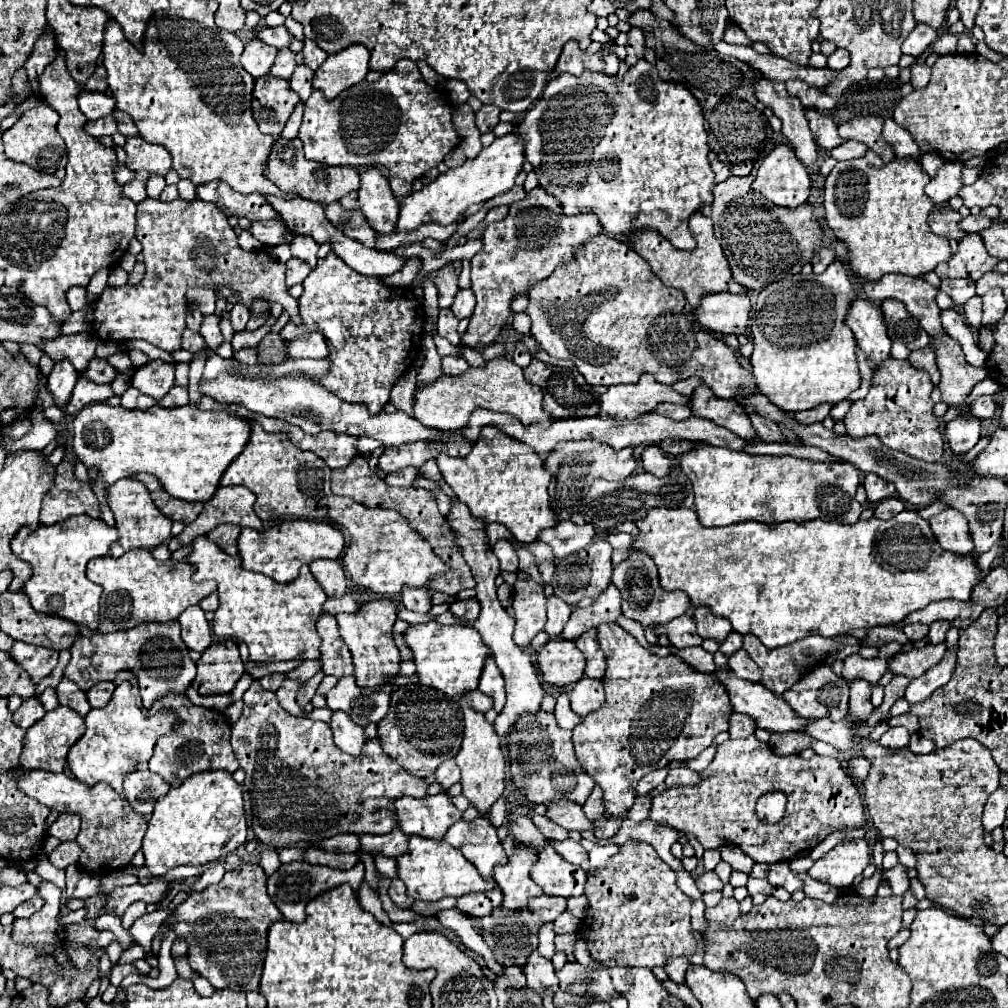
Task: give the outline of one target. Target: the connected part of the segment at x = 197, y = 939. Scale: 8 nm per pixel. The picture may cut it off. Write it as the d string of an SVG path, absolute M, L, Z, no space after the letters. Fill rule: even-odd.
M245 863L235 871L227 871L225 877L221 879L221 883L211 885L201 893L191 893L187 897L187 901L177 907L175 917L167 923L171 929L175 929L175 925L179 921L183 921L187 925L187 927L183 927L183 923L181 923L179 929L175 929L175 931L179 931L179 935L183 935L187 939L189 963L191 963L193 971L207 977L215 989L243 989L243 991L259 989L263 959L265 959L265 951L267 951L267 931L275 921L283 919L283 915L277 911L277 907L273 905L273 901L267 895L265 883L267 883L265 871L259 865Z

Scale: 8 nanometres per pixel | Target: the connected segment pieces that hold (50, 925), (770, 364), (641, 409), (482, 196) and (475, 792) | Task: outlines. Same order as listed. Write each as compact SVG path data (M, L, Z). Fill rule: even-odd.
M43 881L39 895L45 899L43 909L25 921L13 923L13 939L19 943L53 943L63 937L63 931L57 923L61 889L49 881Z
M833 261L829 269L821 275L793 275L765 287L755 301L755 313L751 317L751 339L753 339L753 375L757 379L759 391L779 409L787 413L807 411L823 403L837 405L847 399L861 385L861 375L855 357L855 337L845 325L843 317L849 309L849 301L855 297L849 271L841 261Z
M641 375L637 385L613 385L601 395L601 409L617 421L633 421L639 415L653 413L659 403L689 405L691 397L657 383L651 375Z
M511 131L503 137L497 137L489 147L475 157L465 161L461 167L449 169L445 175L439 175L433 183L425 185L421 191L411 193L401 199L401 213L395 231L413 231L423 223L435 221L439 225L451 225L459 219L459 215L475 205L483 203L499 193L507 193L513 187L517 173L523 169L525 163L525 145L517 131Z
M461 705L461 709L463 709L463 717L465 717L465 735L463 735L461 751L455 757L455 763L461 769L463 795L469 799L471 807L475 807L479 813L487 813L491 809L491 805L505 791L509 767L507 767L505 757L503 757L499 737L495 733L493 725L487 723L481 713L477 713L475 709L469 709L469 705Z

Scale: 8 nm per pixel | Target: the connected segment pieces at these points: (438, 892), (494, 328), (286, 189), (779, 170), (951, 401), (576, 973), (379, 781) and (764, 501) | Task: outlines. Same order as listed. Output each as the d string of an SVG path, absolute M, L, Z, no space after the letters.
M411 837L409 849L405 855L397 857L399 879L407 887L407 895L411 899L423 901L439 901L443 897L461 897L473 891L489 891L497 883L493 877L481 877L473 863L469 863L457 849L453 849L445 841L433 841L427 837Z
M541 187L529 191L523 201L513 203L503 221L491 223L485 229L483 251L471 259L471 289L477 305L469 319L469 329L463 335L463 345L471 349L491 345L511 313L511 299L515 295L525 295L529 285L549 277L557 265L569 263L573 259L573 249L601 231L603 229L597 225L597 217L593 215L565 217L555 199Z
M277 139L273 153L269 155L267 173L269 173L269 179L283 193L299 193L301 197L317 203L339 201L343 195L351 191L359 191L359 185L361 185L361 177L355 171L355 167L329 167L329 165L317 165L315 161L305 159L301 139L291 139L291 141Z
M787 145L775 147L757 169L753 191L759 191L769 203L779 207L799 207L809 197L811 179L807 167Z
M945 335L945 341L931 339L931 347L937 353L937 365L941 371L941 401L949 407L957 407L961 417L971 417L971 407L967 403L967 395L973 391L973 387L989 377L985 367L971 367L959 343Z
M567 963L561 971L557 971L559 987L563 991L571 991L575 995L593 993L597 1001L617 999L613 993L613 983L609 981L609 973L605 973L605 965L599 963L599 969L585 969L581 963Z
M253 681L243 695L243 713L233 725L231 747L245 771L245 787L253 805L253 831L259 841L271 849L321 841L339 833L385 835L397 827L397 815L393 813L393 801L397 797L427 797L427 783L409 775L397 761L383 753L377 739L371 739L369 745L365 745L365 753L361 757L351 757L333 743L331 727L327 723L287 713L279 705L277 695L261 689L259 681Z
M695 443L697 447L679 457L681 471L691 479L695 491L695 513L703 527L725 527L745 521L759 521L767 525L777 525L783 521L839 521L853 525L859 521L863 507L855 503L855 491L859 485L859 471L845 463L815 463L797 457L767 457L767 455L747 455L743 451L729 451L725 447L713 447L709 443Z

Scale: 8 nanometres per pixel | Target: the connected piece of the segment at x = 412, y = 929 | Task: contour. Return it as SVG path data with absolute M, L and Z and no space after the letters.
M392 923L392 928L399 933L404 940L408 939L412 934L421 931L433 931L431 928L418 928L411 923Z

